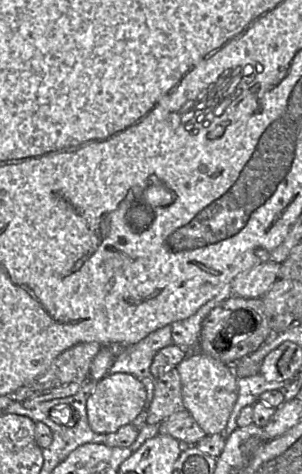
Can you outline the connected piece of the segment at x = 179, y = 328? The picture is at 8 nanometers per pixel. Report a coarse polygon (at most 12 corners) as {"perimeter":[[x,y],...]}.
{"perimeter":[[231,285],[192,316],[172,323],[173,343],[196,350],[210,311],[232,296]]}

